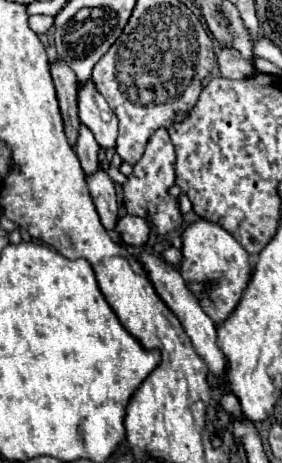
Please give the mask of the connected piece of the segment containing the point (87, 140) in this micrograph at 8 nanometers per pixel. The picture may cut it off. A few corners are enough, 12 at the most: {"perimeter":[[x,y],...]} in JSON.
{"perimeter":[[80,126],[76,156],[84,174],[98,170],[98,150],[92,132]]}

